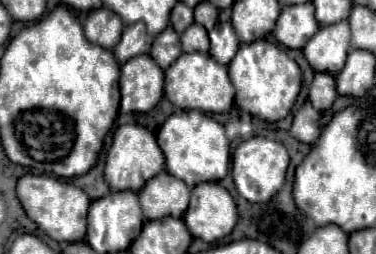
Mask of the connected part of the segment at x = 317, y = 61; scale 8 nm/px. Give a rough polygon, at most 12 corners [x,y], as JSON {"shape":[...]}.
{"shape":[[347,20],[321,26],[303,48],[315,72],[337,76],[347,60]]}

